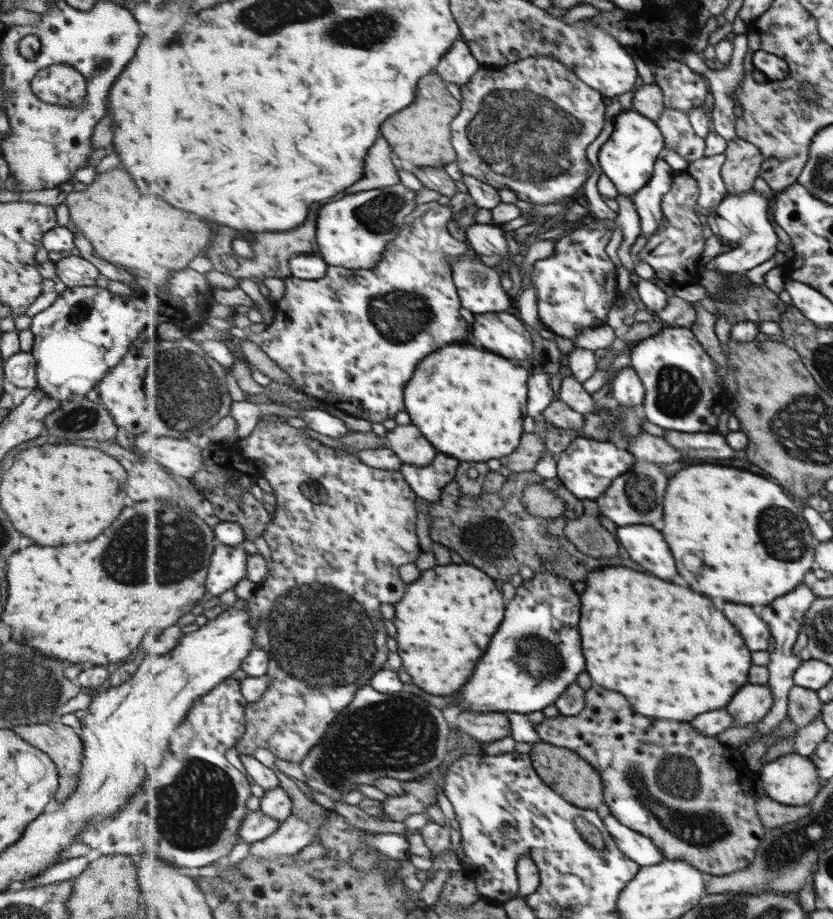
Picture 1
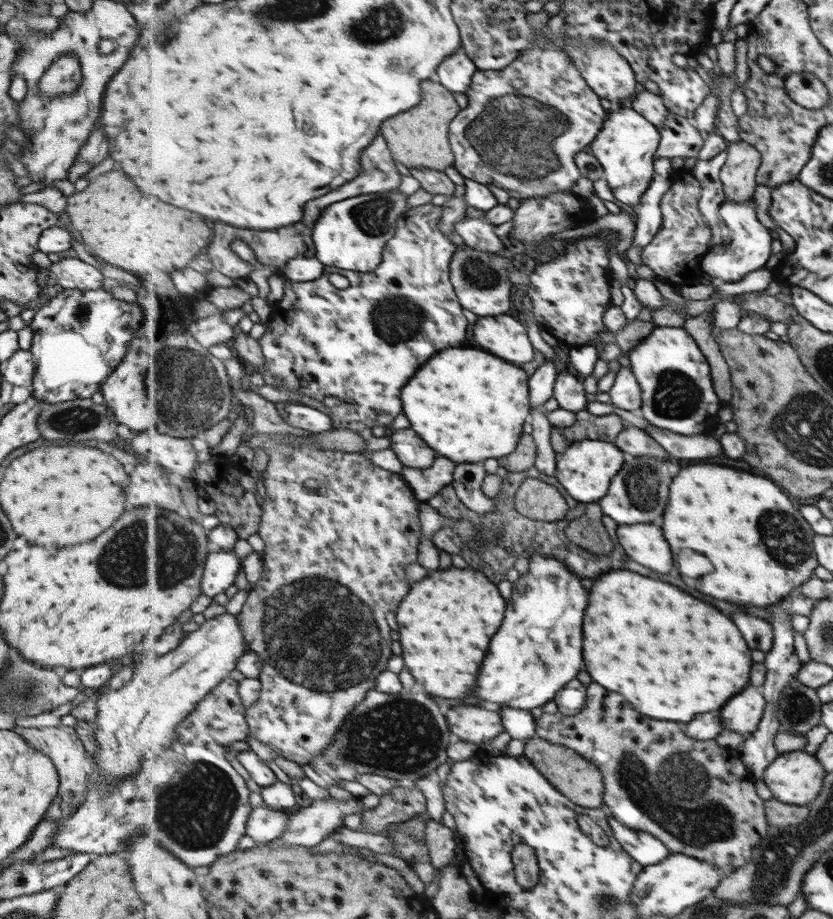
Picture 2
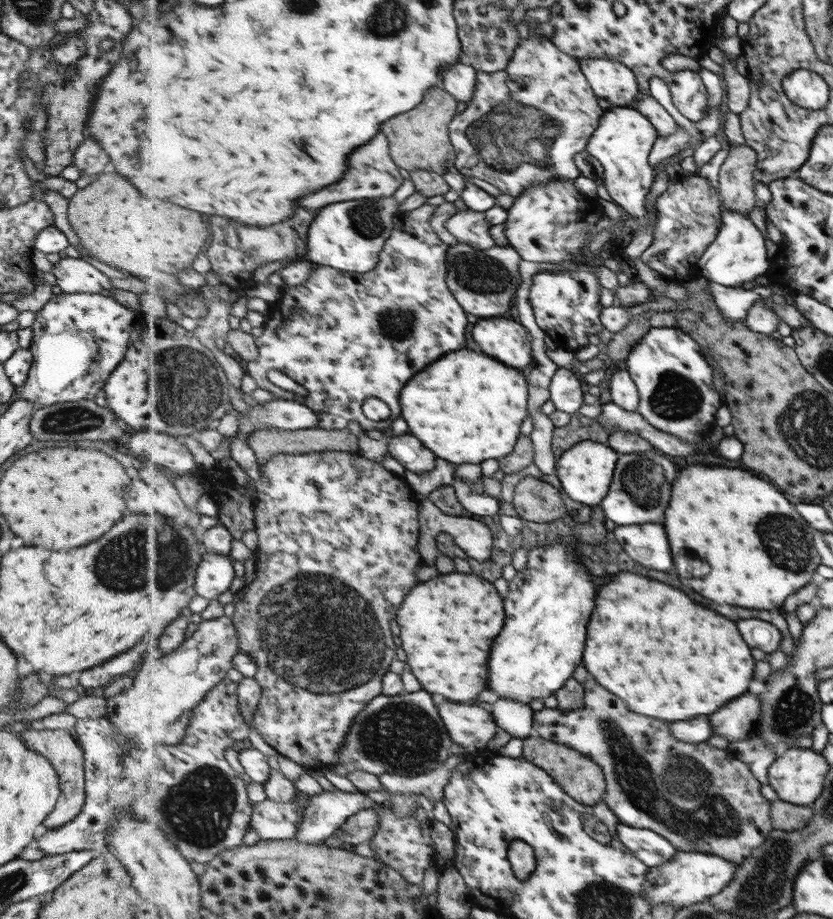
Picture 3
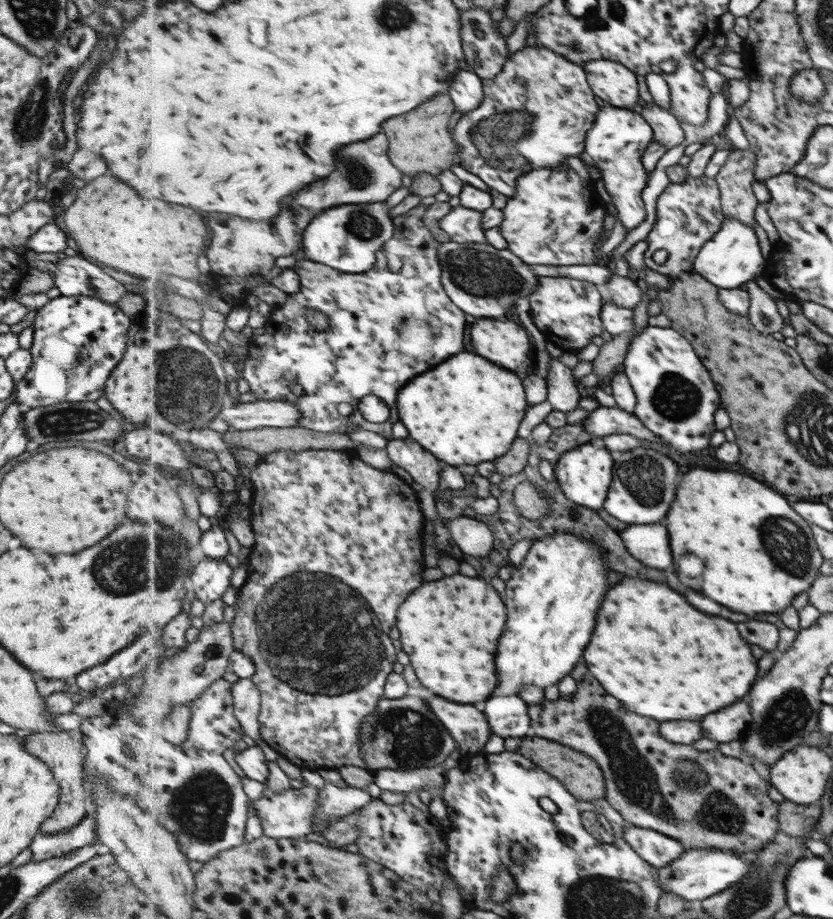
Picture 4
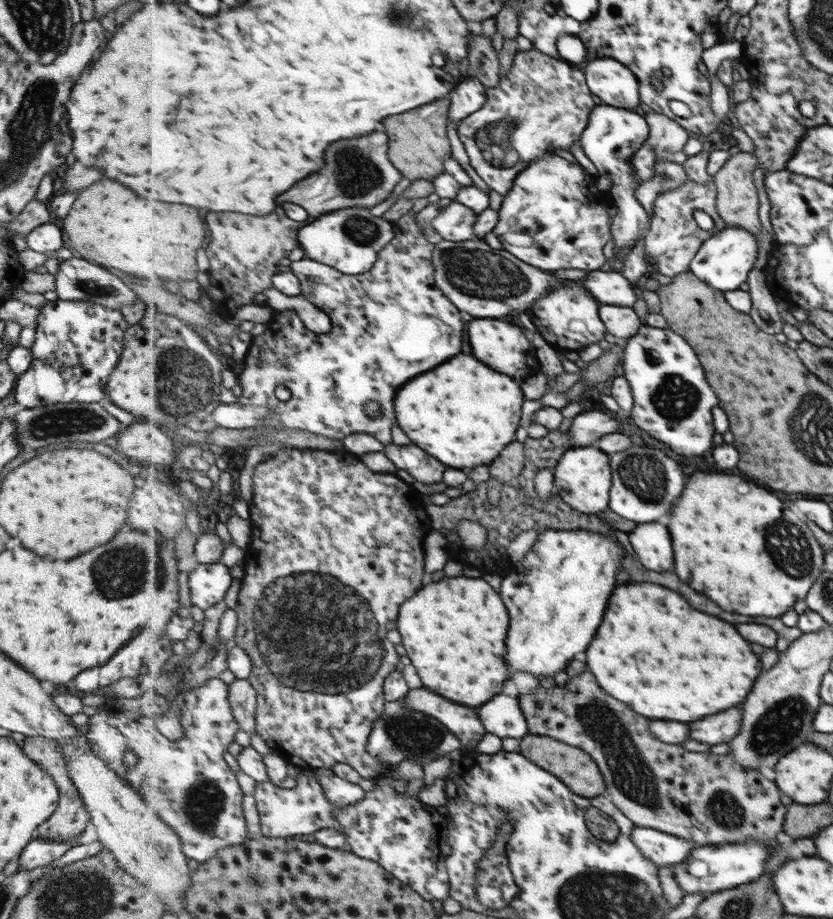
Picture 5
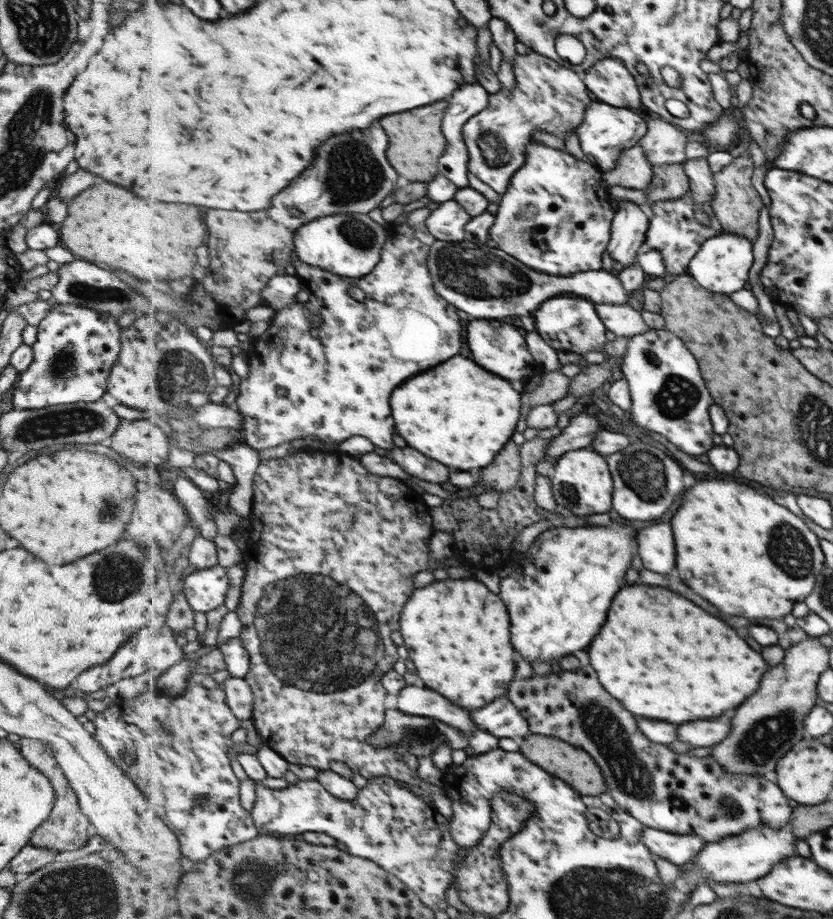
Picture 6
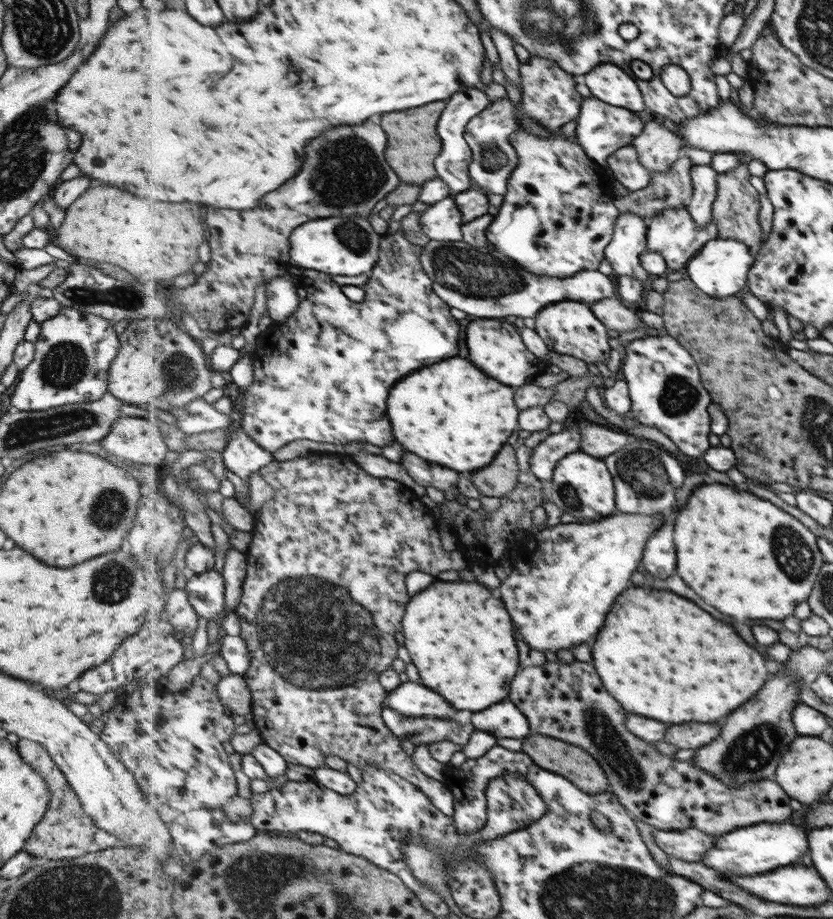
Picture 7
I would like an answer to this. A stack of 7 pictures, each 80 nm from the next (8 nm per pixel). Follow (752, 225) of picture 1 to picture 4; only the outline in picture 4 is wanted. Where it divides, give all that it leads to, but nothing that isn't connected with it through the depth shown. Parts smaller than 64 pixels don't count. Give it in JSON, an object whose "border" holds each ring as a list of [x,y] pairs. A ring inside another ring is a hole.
{"border":[[[729,219],[723,223],[721,230],[702,248],[694,262],[694,270],[703,278],[710,280],[719,288],[741,288],[756,276],[767,275],[770,269],[768,259],[763,256],[759,238],[755,230],[740,220]]]}

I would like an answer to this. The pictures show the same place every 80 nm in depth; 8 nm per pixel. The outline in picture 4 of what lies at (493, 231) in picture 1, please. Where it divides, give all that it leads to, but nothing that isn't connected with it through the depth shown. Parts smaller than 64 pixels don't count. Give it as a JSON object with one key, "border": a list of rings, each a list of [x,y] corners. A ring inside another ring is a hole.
{"border":[[[459,205],[442,220],[442,227],[453,241],[459,243],[487,244],[487,236],[483,228],[485,212]]]}

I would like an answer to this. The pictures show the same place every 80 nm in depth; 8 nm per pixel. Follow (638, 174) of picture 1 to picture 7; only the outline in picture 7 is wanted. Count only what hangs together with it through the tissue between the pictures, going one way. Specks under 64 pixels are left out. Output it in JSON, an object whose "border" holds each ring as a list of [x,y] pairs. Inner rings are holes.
{"border":[[[596,97],[585,98],[577,123],[575,137],[586,153],[605,169],[609,167],[610,156],[613,156],[620,148],[631,145],[643,133],[646,124],[635,114],[635,111],[607,104]],[[635,213],[619,215],[613,240],[606,248],[606,260],[617,276],[627,275],[647,284],[649,273],[643,268],[641,256],[648,250],[648,223]]]}

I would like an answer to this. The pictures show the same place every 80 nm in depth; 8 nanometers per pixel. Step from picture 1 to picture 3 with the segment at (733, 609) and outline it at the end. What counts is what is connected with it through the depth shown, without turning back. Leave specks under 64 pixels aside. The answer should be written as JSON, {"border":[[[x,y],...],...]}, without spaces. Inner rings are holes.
{"border":[[[739,620],[739,630],[747,636],[751,648],[761,648],[765,653],[775,652],[781,644],[781,630],[775,624],[763,620]]]}

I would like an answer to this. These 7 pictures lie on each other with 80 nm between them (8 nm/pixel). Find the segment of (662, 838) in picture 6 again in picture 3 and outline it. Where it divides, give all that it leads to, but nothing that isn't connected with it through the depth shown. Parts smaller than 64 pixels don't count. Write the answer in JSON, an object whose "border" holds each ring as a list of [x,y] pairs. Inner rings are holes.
{"border":[[[619,823],[617,835],[649,867],[658,867],[669,862],[679,852],[665,836],[647,828],[633,828]]]}

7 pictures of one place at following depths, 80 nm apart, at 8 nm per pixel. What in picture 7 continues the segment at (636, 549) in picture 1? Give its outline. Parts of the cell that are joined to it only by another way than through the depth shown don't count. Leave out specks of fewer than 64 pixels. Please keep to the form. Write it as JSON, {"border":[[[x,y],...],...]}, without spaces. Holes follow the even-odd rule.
{"border":[[[673,524],[663,526],[647,542],[643,564],[645,564],[645,568],[651,574],[655,574],[659,578],[669,578],[677,570],[677,552],[675,552],[675,542],[673,542]]]}

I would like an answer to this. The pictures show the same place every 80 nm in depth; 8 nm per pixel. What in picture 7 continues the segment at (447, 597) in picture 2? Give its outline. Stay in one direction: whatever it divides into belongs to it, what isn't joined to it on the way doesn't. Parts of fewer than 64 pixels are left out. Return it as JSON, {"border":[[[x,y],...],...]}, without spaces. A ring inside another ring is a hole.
{"border":[[[435,582],[435,584],[429,586],[427,590],[419,592],[417,596],[413,596],[413,598],[411,598],[411,604],[407,604],[407,616],[405,616],[405,620],[403,620],[403,634],[405,634],[405,638],[407,638],[407,648],[409,648],[411,656],[413,656],[413,664],[419,666],[423,684],[429,686],[429,688],[433,688],[435,692],[441,692],[441,694],[443,694],[455,708],[459,708],[459,710],[471,710],[471,712],[477,710],[477,712],[481,712],[481,710],[491,708],[493,704],[497,704],[497,702],[501,702],[501,700],[505,700],[505,698],[509,696],[511,682],[513,682],[513,678],[517,676],[517,672],[520,672],[519,668],[521,668],[521,666],[519,666],[519,648],[517,648],[515,632],[513,632],[515,626],[513,626],[513,620],[511,620],[507,608],[505,608],[505,604],[503,604],[499,598],[495,598],[485,586],[481,586],[481,588],[483,588],[483,596],[475,596],[475,590],[473,590],[475,584],[477,584],[477,582]]]}

